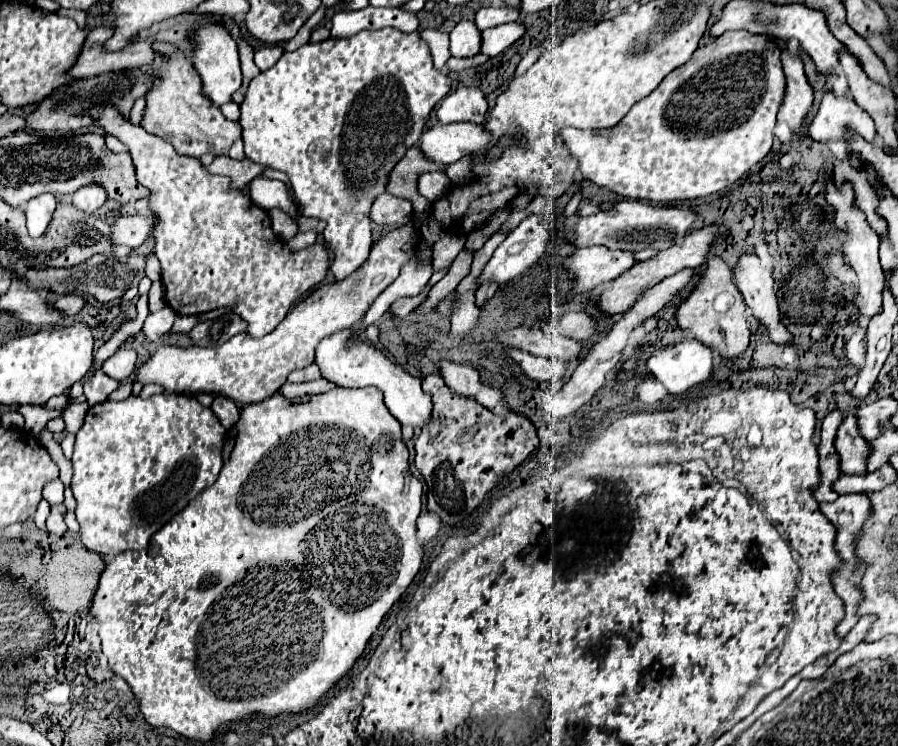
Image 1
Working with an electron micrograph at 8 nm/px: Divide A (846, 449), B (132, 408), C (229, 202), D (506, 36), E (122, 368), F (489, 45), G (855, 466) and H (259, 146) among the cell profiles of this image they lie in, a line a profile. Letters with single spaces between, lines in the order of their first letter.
A G
B
C
D F
E
H

